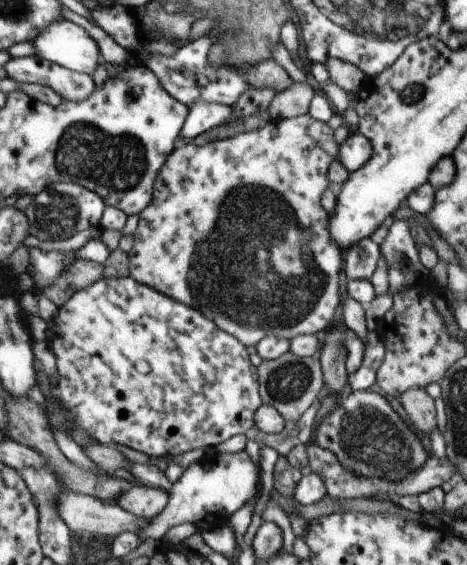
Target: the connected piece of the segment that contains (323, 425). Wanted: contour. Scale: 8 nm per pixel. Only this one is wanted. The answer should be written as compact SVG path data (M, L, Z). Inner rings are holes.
M373 389L354 390L349 396L343 397L339 406L328 413L321 421L315 432L315 444L322 449L331 451L343 468L358 477L385 479L390 483L403 480L419 470L431 457L425 451L421 440L409 429L393 406Z

